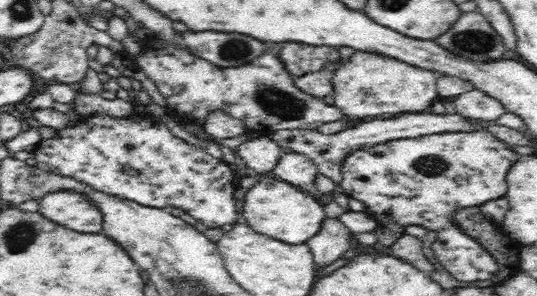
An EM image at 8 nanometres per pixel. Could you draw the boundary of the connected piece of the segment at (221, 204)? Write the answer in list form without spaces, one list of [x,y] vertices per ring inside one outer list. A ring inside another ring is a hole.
[[[91,111],[76,126],[63,128],[57,131],[56,135],[51,134],[48,138],[42,139],[33,152],[36,166],[42,170],[74,177],[95,187],[97,191],[127,199],[141,207],[181,209],[183,214],[197,220],[199,228],[226,230],[239,225],[241,213],[237,212],[235,199],[235,191],[239,187],[236,170],[231,169],[222,159],[213,158],[201,145],[187,143],[181,137],[173,135],[171,129],[163,121],[159,121],[159,117],[153,117],[152,113],[144,111],[139,117],[134,111],[127,116]]]

